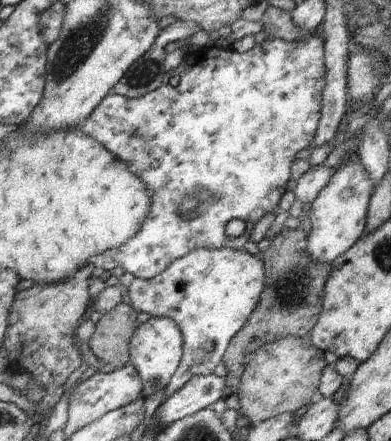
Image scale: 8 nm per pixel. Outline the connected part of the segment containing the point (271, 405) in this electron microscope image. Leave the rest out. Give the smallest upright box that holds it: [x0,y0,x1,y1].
[236,336,328,425]

